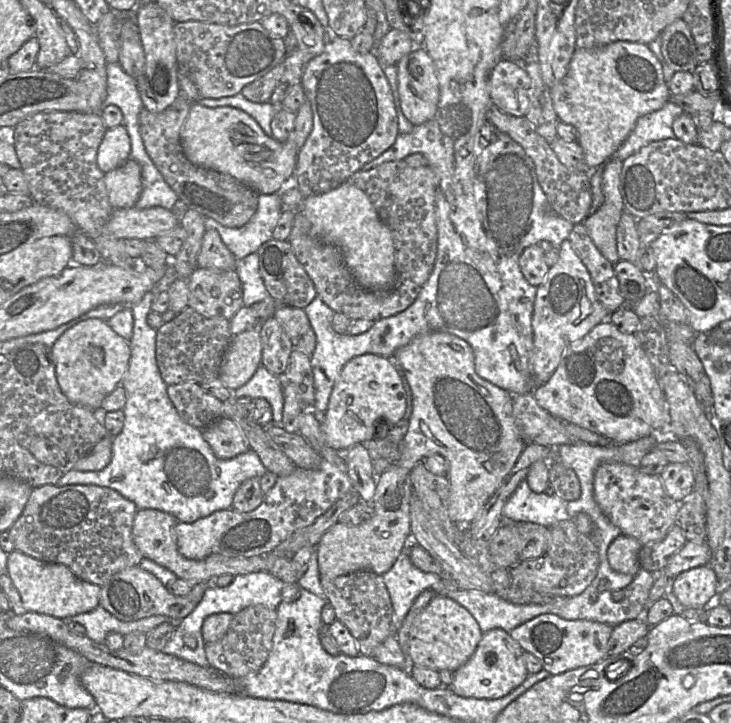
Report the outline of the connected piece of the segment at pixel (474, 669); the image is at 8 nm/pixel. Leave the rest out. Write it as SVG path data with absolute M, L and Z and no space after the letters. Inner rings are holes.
M502 629L490 630L483 634L472 657L453 672L453 681L448 688L464 698L502 698L520 686L529 675L523 661L523 651L508 632Z

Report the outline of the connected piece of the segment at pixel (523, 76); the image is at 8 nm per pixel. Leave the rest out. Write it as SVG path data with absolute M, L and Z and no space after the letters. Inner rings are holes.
M500 60L489 76L489 94L493 106L507 114L525 116L529 107L530 77L523 65Z

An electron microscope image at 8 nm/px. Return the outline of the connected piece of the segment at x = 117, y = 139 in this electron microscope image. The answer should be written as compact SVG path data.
M123 124L107 129L97 151L97 165L105 174L131 158L131 140Z

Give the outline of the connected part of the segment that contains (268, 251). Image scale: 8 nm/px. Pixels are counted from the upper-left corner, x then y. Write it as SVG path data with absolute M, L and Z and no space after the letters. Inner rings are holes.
M270 239L257 251L259 272L270 296L279 304L304 309L317 296L314 284L296 258L289 241Z

